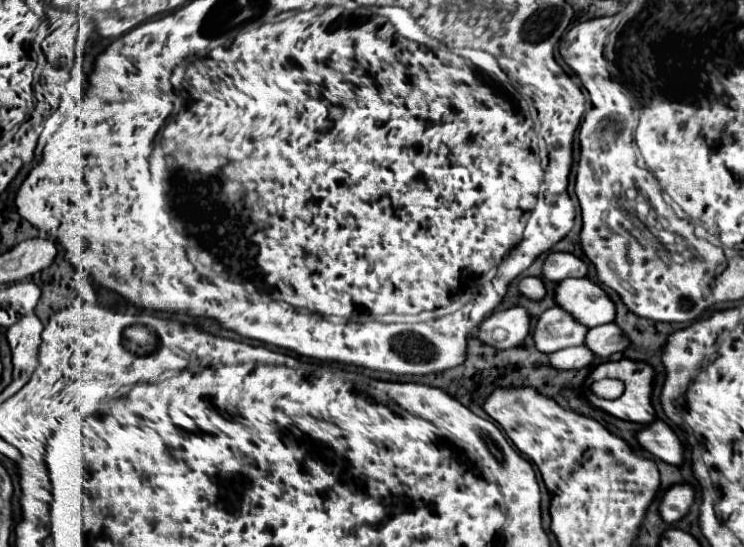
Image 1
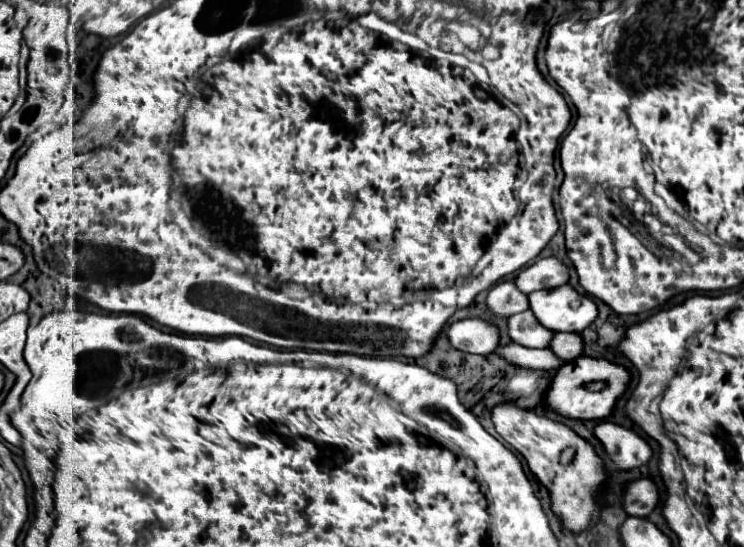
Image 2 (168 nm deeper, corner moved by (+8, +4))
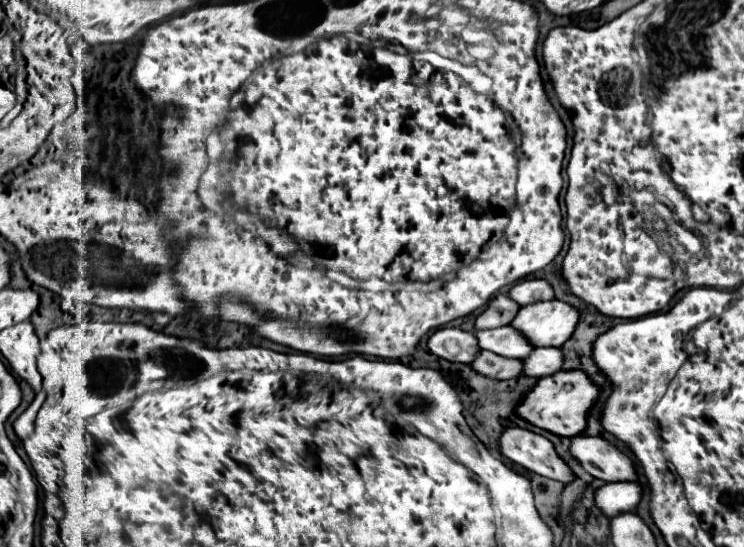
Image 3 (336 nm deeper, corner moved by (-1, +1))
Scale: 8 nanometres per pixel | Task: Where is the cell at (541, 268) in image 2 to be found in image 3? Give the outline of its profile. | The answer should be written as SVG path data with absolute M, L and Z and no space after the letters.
M522 280L518 284L514 284L508 292L508 296L518 304L518 306L528 306L534 302L542 302L542 300L552 300L554 292L550 288L550 284L546 280Z

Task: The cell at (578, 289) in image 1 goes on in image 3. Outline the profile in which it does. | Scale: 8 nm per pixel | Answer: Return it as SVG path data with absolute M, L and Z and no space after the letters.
M562 300L528 304L518 310L510 326L518 330L534 348L560 348L574 332L578 310Z

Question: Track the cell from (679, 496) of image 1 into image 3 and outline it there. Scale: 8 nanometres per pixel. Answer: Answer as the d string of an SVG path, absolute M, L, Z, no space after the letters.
M614 482L604 484L594 492L594 504L596 508L612 518L624 512L632 512L642 496L642 488L636 482Z

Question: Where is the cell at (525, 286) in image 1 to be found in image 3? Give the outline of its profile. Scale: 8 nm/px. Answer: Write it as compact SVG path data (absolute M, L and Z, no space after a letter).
M498 294L488 302L486 310L474 320L474 328L484 330L484 328L506 326L508 320L512 320L512 316L516 316L518 310L520 306L512 304L512 300L508 300L508 294Z

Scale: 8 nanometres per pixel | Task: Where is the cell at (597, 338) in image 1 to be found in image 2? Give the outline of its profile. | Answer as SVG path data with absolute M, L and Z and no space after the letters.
M555 333L549 347L555 349L555 353L559 353L565 361L571 361L583 355L583 337L581 333Z

